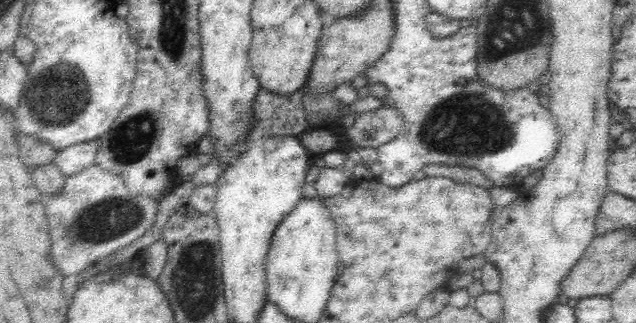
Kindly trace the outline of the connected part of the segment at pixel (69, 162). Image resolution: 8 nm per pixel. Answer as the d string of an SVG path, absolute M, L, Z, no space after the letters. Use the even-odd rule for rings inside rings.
M91 140L60 149L53 162L65 176L73 175L95 164L99 144Z

